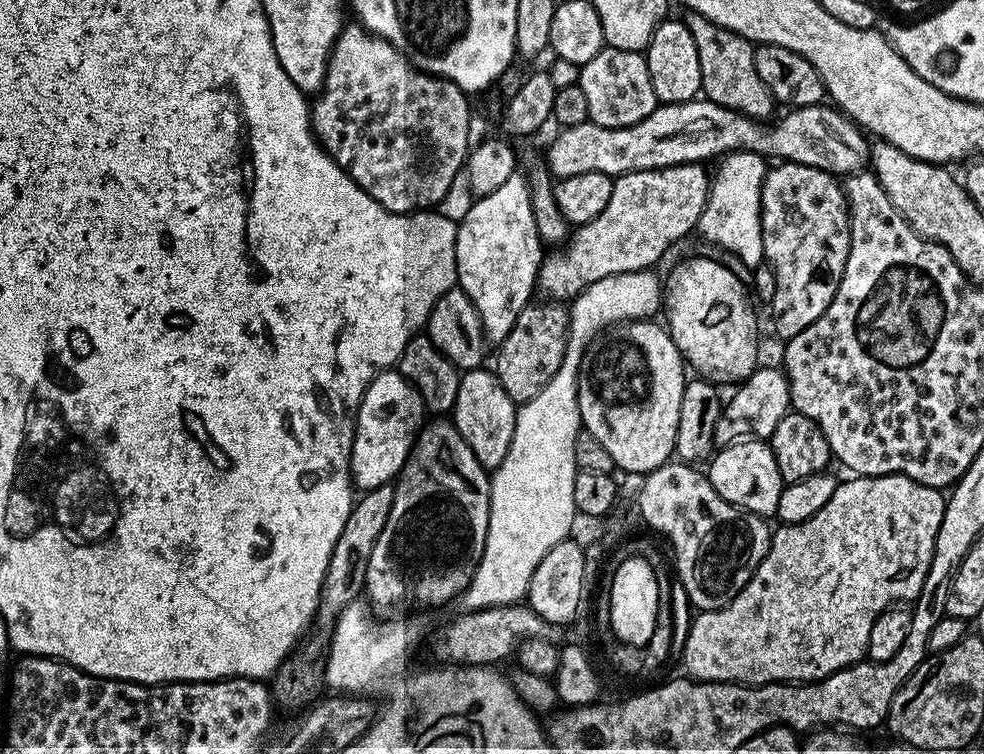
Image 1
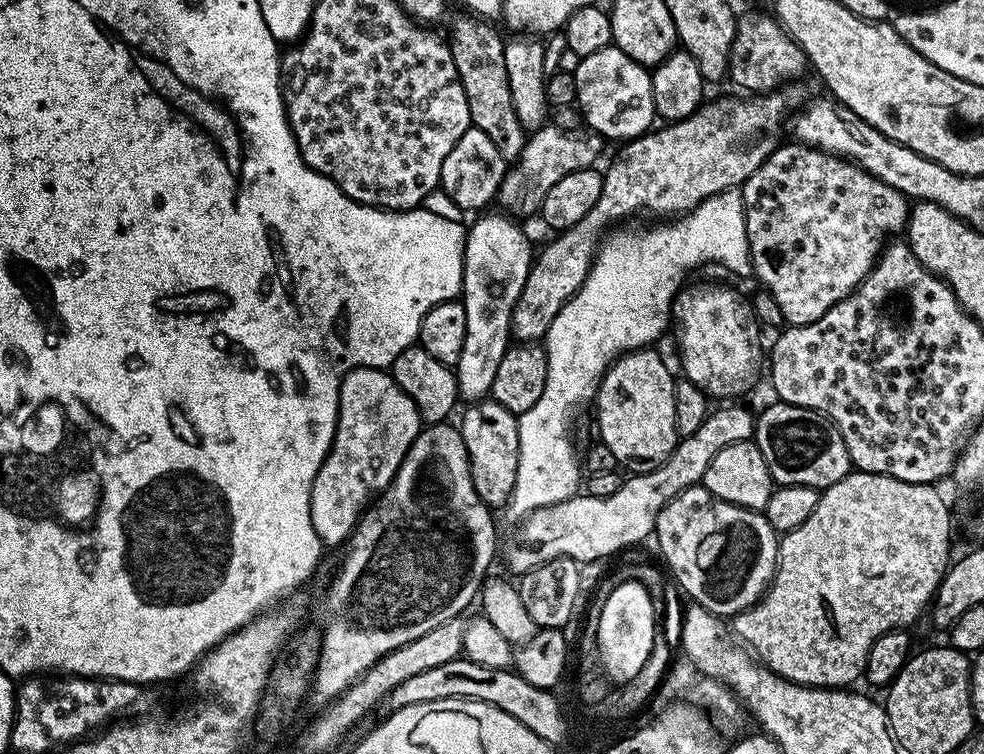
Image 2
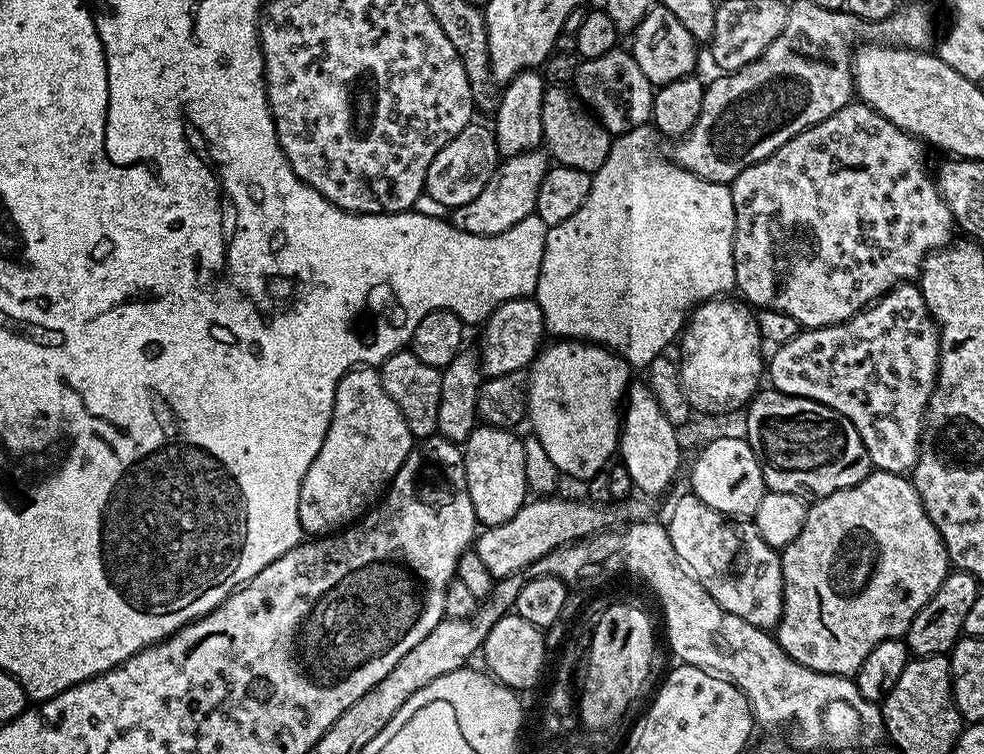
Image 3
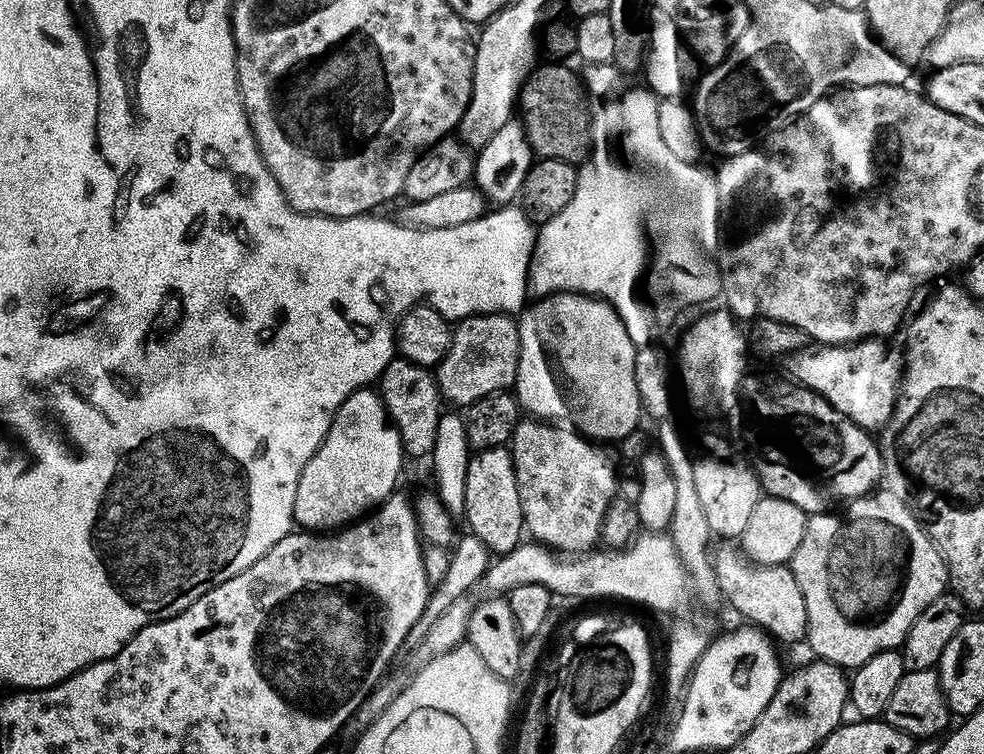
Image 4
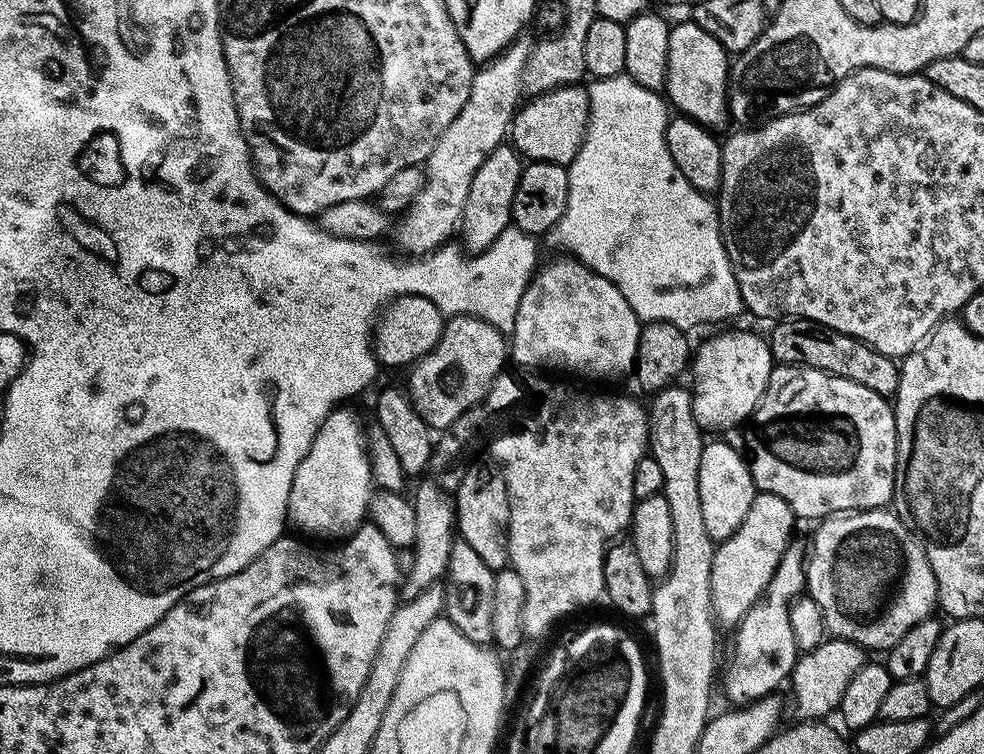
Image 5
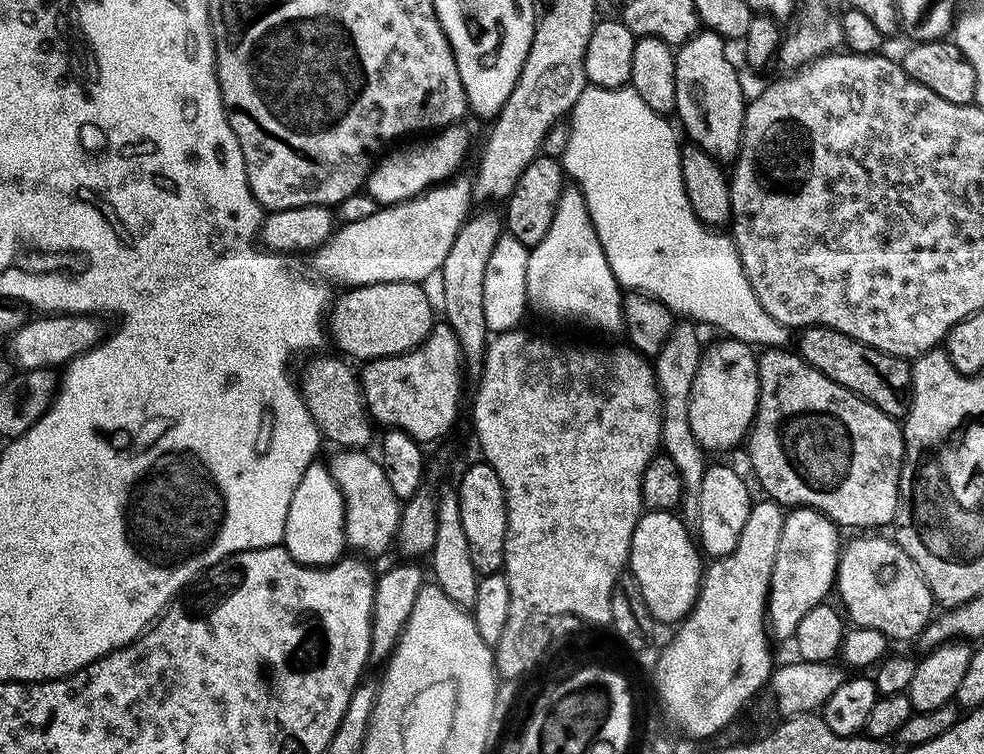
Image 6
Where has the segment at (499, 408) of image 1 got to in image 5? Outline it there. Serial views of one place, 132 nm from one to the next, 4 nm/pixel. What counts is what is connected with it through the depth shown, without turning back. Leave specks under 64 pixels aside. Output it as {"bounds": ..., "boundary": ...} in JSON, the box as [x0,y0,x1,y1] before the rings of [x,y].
{"bounds":[454,462,510,570],"boundary":[[[477,462],[466,470],[462,486],[454,493],[456,530],[459,539],[472,547],[493,570],[509,567],[508,563],[508,519],[510,502],[506,494],[506,482],[499,468],[491,463]]]}

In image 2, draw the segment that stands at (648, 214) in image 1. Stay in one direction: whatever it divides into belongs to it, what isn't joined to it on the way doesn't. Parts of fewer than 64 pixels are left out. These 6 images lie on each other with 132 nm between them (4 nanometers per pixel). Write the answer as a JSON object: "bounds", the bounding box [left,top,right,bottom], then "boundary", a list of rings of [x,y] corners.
{"bounds":[512,82,806,342],"boundary":[[[789,82],[782,90],[752,94],[744,99],[748,100],[705,103],[693,116],[665,123],[660,126],[664,128],[635,136],[621,147],[624,149],[604,172],[602,194],[594,202],[594,210],[573,228],[553,235],[556,237],[535,253],[526,286],[518,294],[512,315],[512,336],[517,341],[540,342],[548,335],[550,322],[554,322],[558,310],[586,282],[606,230],[627,221],[624,220],[627,216],[644,211],[656,216],[652,218],[679,218],[706,198],[739,189],[764,159],[780,147],[780,131],[783,128],[785,131],[786,117],[795,113],[806,97],[800,82]]]}

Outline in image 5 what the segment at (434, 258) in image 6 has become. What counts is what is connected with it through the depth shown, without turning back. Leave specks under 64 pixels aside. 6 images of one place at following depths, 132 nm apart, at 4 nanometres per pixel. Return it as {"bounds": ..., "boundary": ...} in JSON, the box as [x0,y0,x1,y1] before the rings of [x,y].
{"bounds":[394,38,529,257],"boundary":[[[517,38],[493,60],[475,69],[470,98],[462,106],[462,114],[446,126],[438,146],[426,161],[424,188],[414,198],[412,205],[395,221],[394,236],[401,253],[409,257],[427,256],[441,244],[449,243],[459,229],[466,206],[466,194],[470,194],[470,182],[478,174],[478,166],[499,144],[505,143],[512,127],[512,119],[522,98],[522,70],[526,66],[529,41]]]}

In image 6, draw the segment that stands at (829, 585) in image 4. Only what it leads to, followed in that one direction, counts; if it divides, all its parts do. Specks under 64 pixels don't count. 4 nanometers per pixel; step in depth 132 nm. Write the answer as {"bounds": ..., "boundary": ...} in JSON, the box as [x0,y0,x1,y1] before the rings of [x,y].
{"bounds":[834,534,934,642],"boundary":[[[860,534],[860,535],[857,535],[857,536],[860,536],[857,538],[857,540],[852,540],[849,542],[849,544],[847,541],[847,543],[845,543],[843,545],[843,547],[841,547],[841,549],[840,549],[840,561],[838,562],[838,570],[836,571],[836,583],[834,585],[834,592],[835,592],[835,595],[837,595],[837,594],[840,595],[840,600],[842,603],[844,603],[844,608],[845,608],[845,609],[843,608],[843,611],[846,613],[846,616],[847,616],[846,611],[848,611],[848,616],[850,619],[852,619],[851,623],[853,625],[855,625],[855,627],[857,627],[857,628],[869,628],[870,630],[878,630],[880,633],[882,633],[883,636],[887,636],[889,641],[892,641],[892,642],[896,642],[896,640],[915,641],[917,639],[917,637],[919,637],[920,633],[924,631],[924,627],[928,625],[929,620],[933,619],[934,611],[932,612],[932,608],[934,609],[934,601],[932,598],[932,591],[928,588],[927,582],[922,578],[922,574],[918,570],[918,566],[914,566],[914,562],[910,558],[910,554],[906,554],[906,550],[902,550],[900,547],[898,547],[896,545],[895,539],[888,537],[888,540],[887,540],[886,537],[880,536],[880,535],[884,535],[884,534]]]}

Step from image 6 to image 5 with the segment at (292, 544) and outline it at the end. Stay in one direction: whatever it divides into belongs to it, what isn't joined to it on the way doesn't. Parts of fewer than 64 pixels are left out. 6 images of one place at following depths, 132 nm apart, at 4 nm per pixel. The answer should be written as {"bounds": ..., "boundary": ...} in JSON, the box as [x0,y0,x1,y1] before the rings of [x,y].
{"bounds":[287,406,374,542],"boundary":[[[337,406],[322,422],[306,458],[298,462],[294,482],[290,486],[287,523],[292,524],[300,533],[320,542],[340,542],[355,534],[369,515],[369,504],[374,495],[371,462],[365,449],[365,431],[356,421],[348,406]]]}

